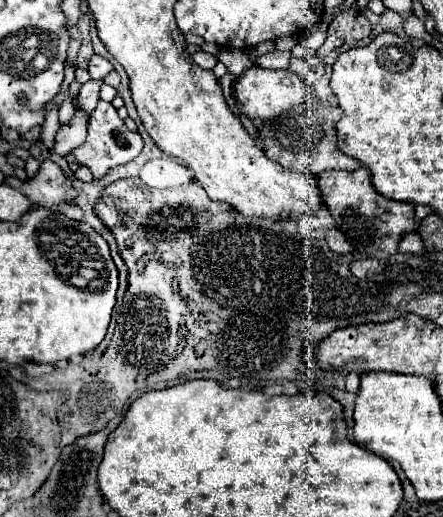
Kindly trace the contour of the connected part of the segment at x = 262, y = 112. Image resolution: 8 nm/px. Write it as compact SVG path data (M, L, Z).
M252 66L246 72L242 72L242 76L236 80L234 96L240 106L240 112L246 114L248 118L272 120L272 118L280 116L282 112L286 112L298 104L304 104L306 100L310 100L312 94L310 94L308 84L290 70L266 70L260 66Z

